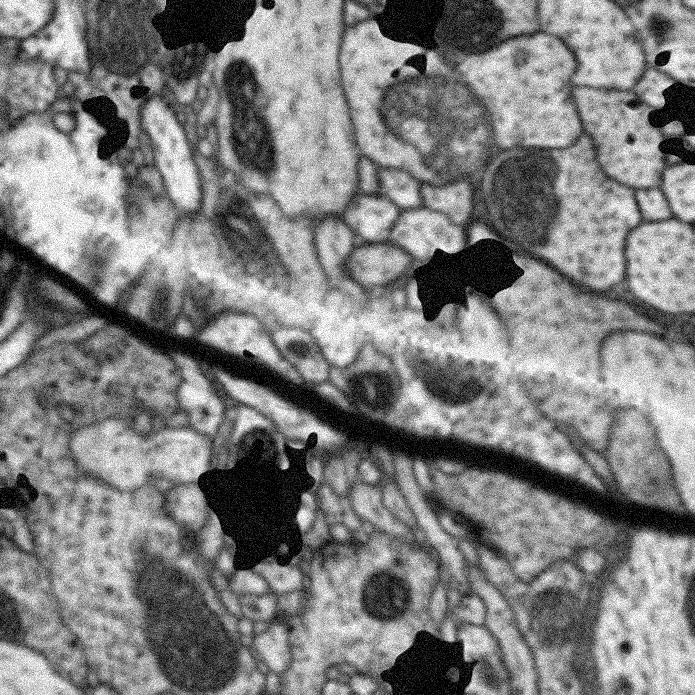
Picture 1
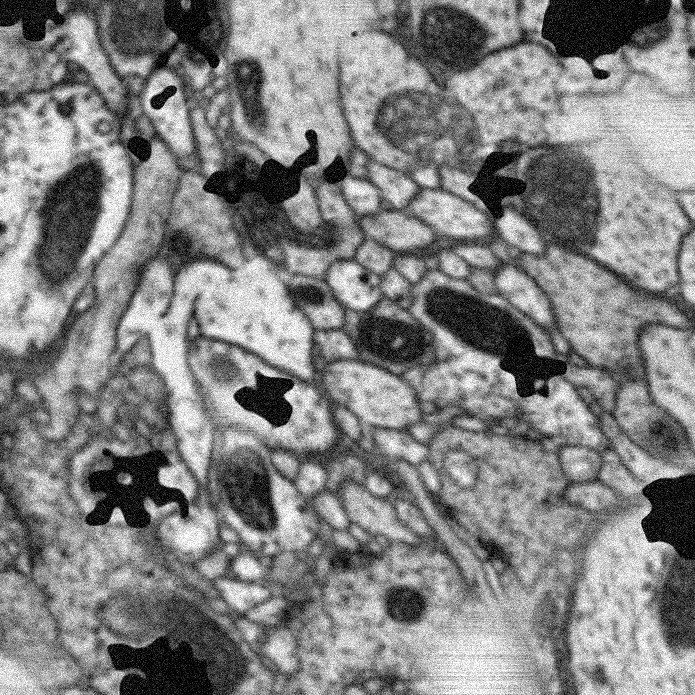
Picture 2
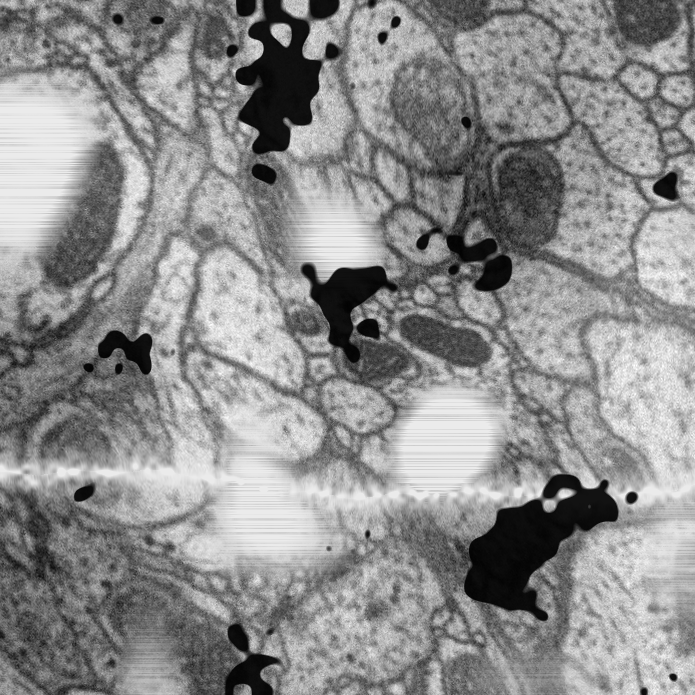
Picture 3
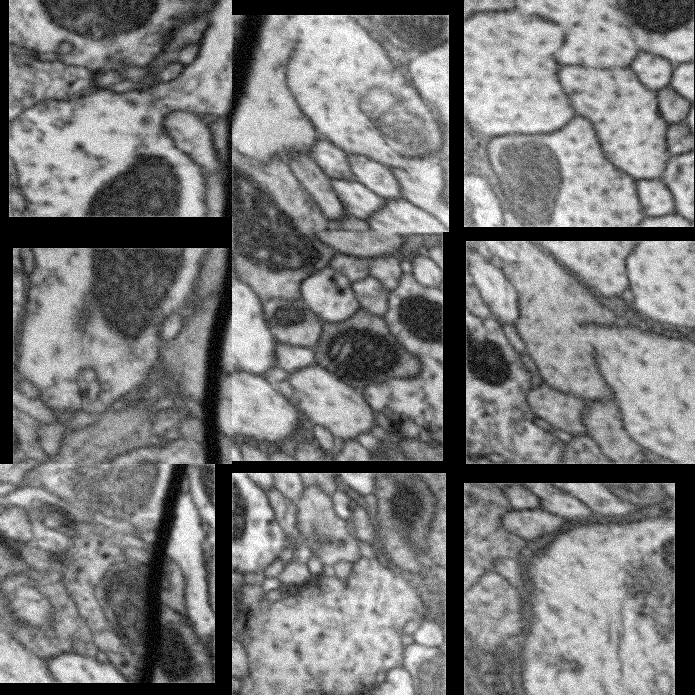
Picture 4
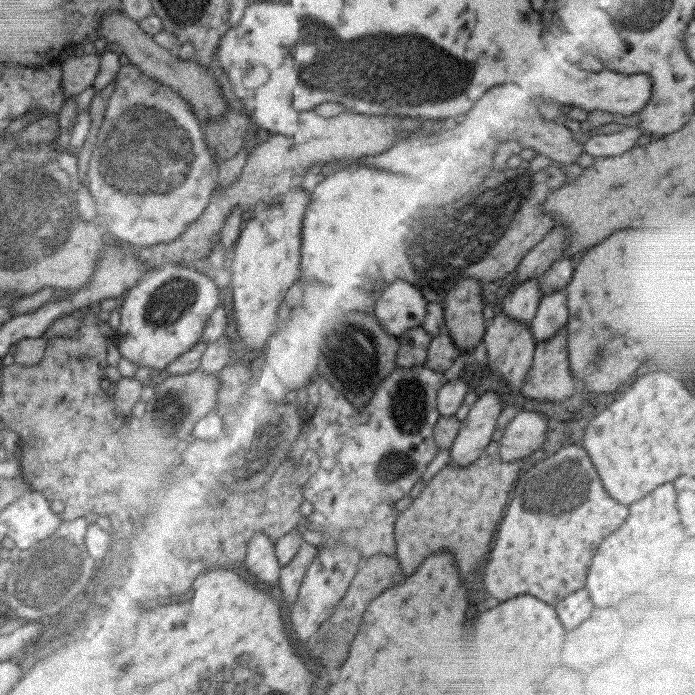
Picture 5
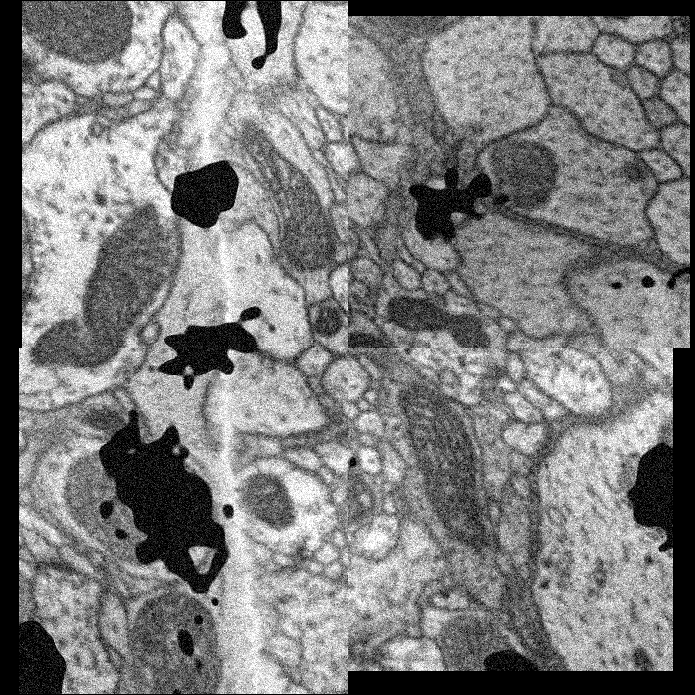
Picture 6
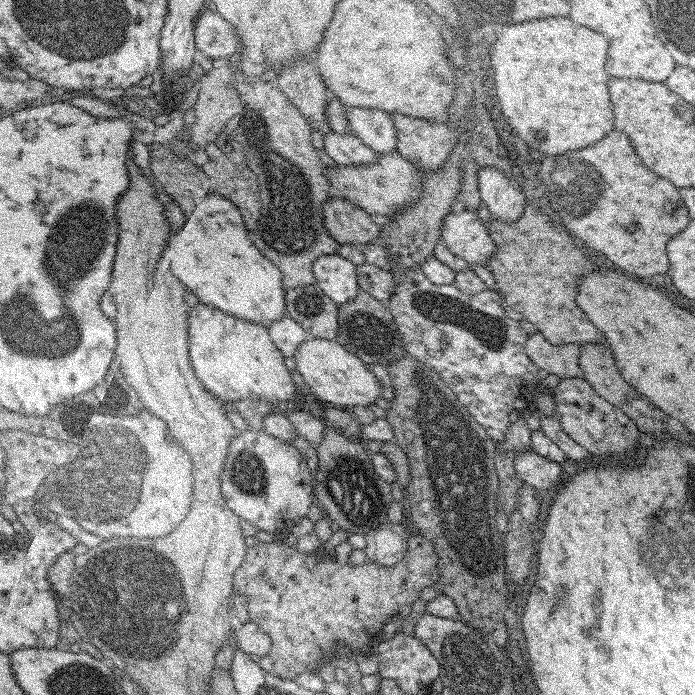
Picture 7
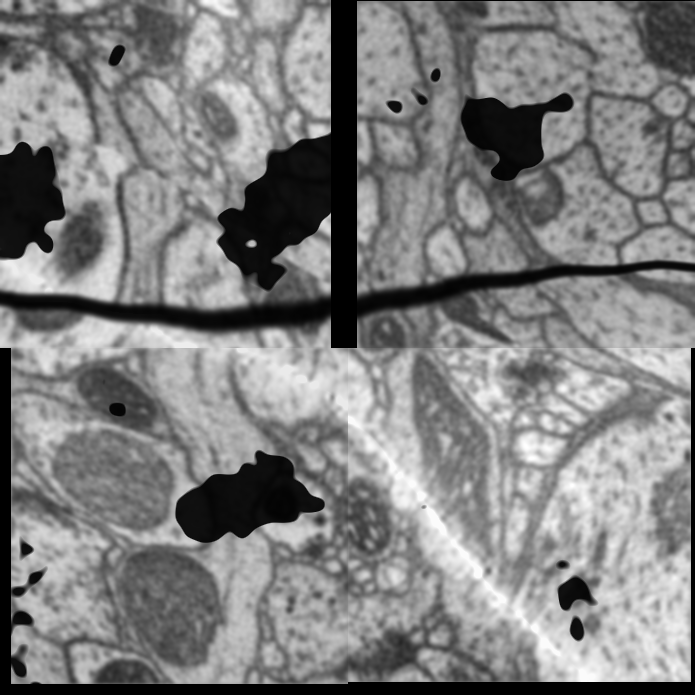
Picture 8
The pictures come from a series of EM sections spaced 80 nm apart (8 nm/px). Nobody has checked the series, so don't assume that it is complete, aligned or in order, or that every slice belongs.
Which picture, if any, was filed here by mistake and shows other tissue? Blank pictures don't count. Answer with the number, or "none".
none

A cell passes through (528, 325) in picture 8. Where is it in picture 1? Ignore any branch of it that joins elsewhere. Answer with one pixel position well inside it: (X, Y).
(593, 419)

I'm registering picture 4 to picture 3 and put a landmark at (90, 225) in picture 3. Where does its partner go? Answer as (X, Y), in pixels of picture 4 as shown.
(149, 264)

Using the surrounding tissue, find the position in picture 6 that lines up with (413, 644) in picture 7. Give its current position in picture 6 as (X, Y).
(413, 640)

